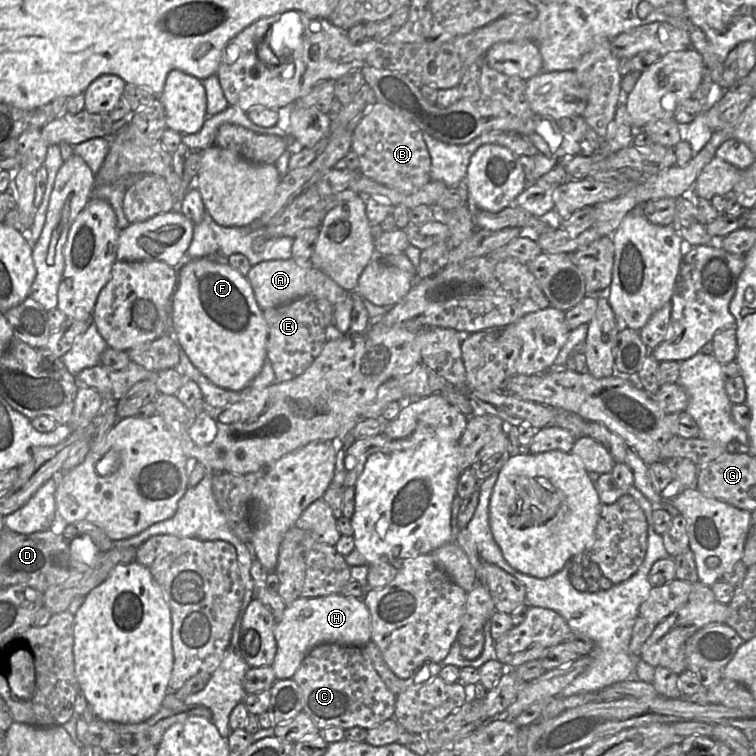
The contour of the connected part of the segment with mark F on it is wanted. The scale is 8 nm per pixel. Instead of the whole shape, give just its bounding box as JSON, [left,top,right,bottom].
[171,257,268,391]

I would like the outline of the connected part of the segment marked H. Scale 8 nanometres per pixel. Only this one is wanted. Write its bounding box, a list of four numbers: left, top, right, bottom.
[271,594,371,679]

